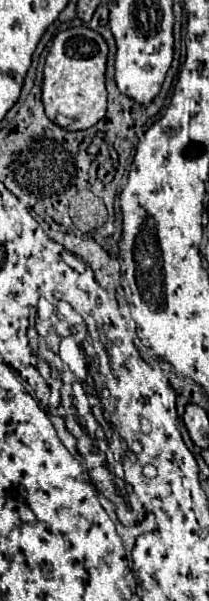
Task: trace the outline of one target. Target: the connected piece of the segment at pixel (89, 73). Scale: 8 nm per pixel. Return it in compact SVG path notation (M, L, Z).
M72 27L60 31L50 47L44 65L44 81L42 81L42 103L50 121L56 121L58 115L74 119L78 131L96 125L106 113L106 57L108 45L106 41L88 27Z

